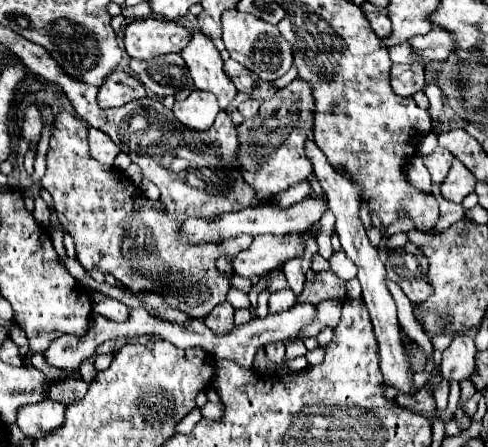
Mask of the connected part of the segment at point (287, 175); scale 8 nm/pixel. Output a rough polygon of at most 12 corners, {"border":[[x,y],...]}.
{"border":[[295,79],[237,125],[259,201],[313,173],[313,95]]}

